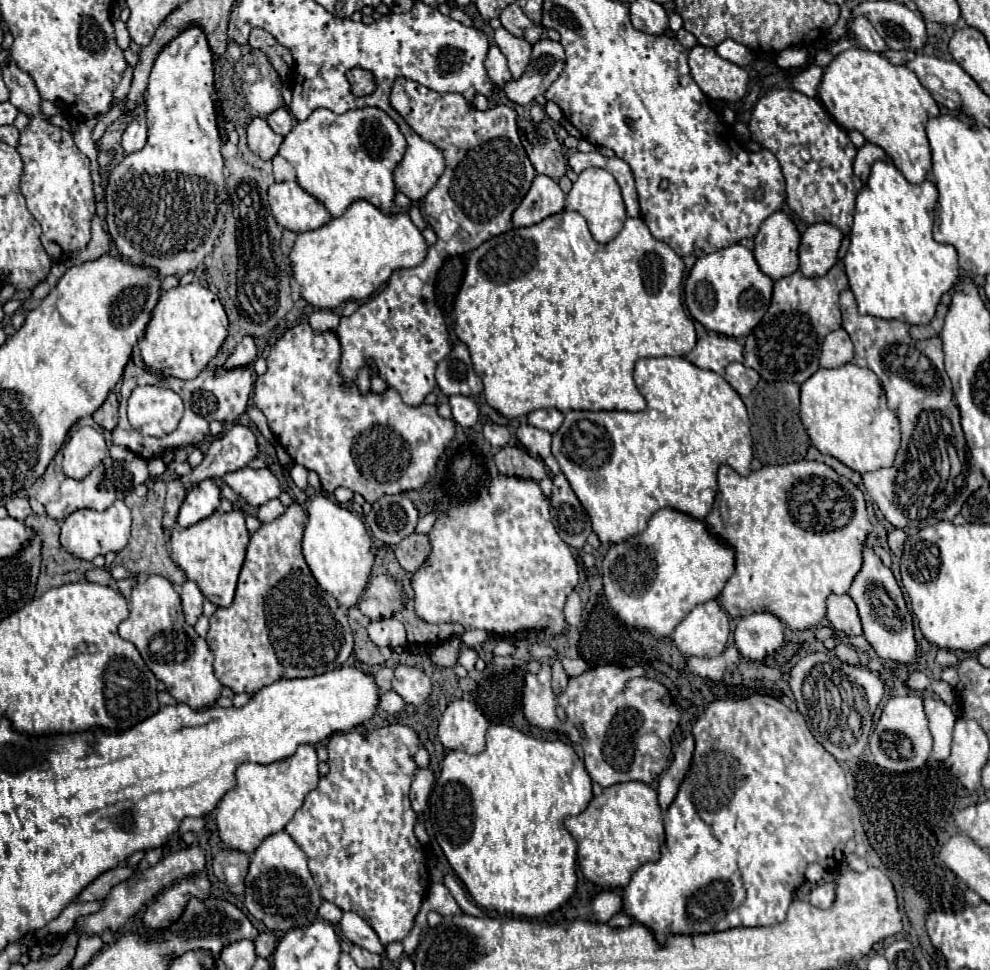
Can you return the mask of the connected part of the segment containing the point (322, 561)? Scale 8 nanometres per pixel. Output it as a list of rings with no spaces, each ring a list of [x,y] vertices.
[[[315,495],[307,503],[307,525],[303,535],[303,555],[305,561],[321,585],[331,597],[335,597],[341,605],[353,607],[369,579],[369,571],[373,567],[371,555],[371,537],[355,513],[341,507],[335,501],[329,501],[325,495]]]

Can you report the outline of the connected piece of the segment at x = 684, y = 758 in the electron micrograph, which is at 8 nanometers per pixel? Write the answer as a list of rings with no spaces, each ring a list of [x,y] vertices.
[[[687,737],[685,741],[681,741],[679,749],[675,751],[669,769],[659,779],[657,793],[659,793],[659,807],[661,807],[663,813],[671,805],[675,795],[677,795],[677,789],[679,789],[679,785],[681,785],[687,769],[689,769],[691,755],[693,755],[693,737]]]

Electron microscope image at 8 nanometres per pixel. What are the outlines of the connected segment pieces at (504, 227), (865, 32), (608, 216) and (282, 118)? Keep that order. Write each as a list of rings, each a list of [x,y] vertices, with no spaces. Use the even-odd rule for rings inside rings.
[[[409,79],[395,81],[395,85],[391,89],[391,105],[415,133],[419,133],[423,139],[439,145],[445,155],[445,171],[439,177],[437,185],[427,193],[427,197],[423,201],[425,221],[435,229],[435,233],[439,231],[439,215],[449,207],[459,207],[459,215],[475,215],[475,221],[473,221],[473,217],[469,217],[469,219],[465,219],[467,225],[461,227],[461,233],[467,233],[467,251],[479,247],[489,237],[509,231],[511,229],[511,213],[521,203],[521,199],[529,191],[529,185],[535,177],[535,169],[533,169],[531,161],[527,159],[527,153],[519,141],[515,111],[509,109],[507,105],[497,105],[483,113],[483,111],[477,111],[475,107],[471,107],[459,93],[443,93],[441,95],[441,93],[435,93],[435,91],[423,87],[415,81],[409,81]]]
[[[855,17],[851,23],[851,31],[855,33],[855,37],[859,39],[859,43],[875,53],[883,53],[887,49],[885,41],[877,35],[877,31],[873,29],[873,25],[869,25],[869,21],[865,17]]]
[[[589,167],[579,173],[579,179],[573,183],[573,189],[565,197],[565,207],[581,213],[587,219],[589,231],[597,243],[609,243],[623,229],[623,223],[627,219],[625,203],[621,199],[621,189],[615,177],[609,171],[595,167]]]
[[[279,107],[279,109],[275,109],[269,117],[267,117],[267,123],[269,123],[269,127],[275,131],[275,133],[279,133],[279,135],[287,135],[289,131],[291,131],[291,127],[293,127],[293,119],[291,119],[291,115],[289,115],[289,111],[285,109],[285,107]]]

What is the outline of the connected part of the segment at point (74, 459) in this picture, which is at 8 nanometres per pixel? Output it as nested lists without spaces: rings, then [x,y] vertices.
[[[75,427],[63,443],[63,471],[71,479],[83,479],[107,457],[107,443],[93,427]]]

